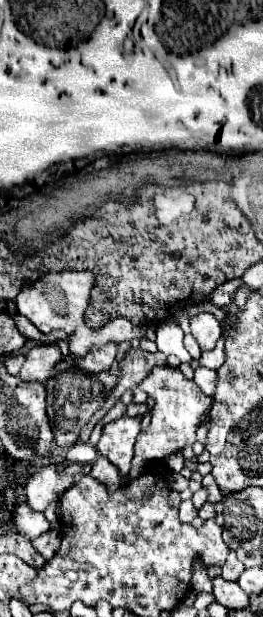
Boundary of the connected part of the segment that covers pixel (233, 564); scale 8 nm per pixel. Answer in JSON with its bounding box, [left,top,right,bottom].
[222,551,242,581]

